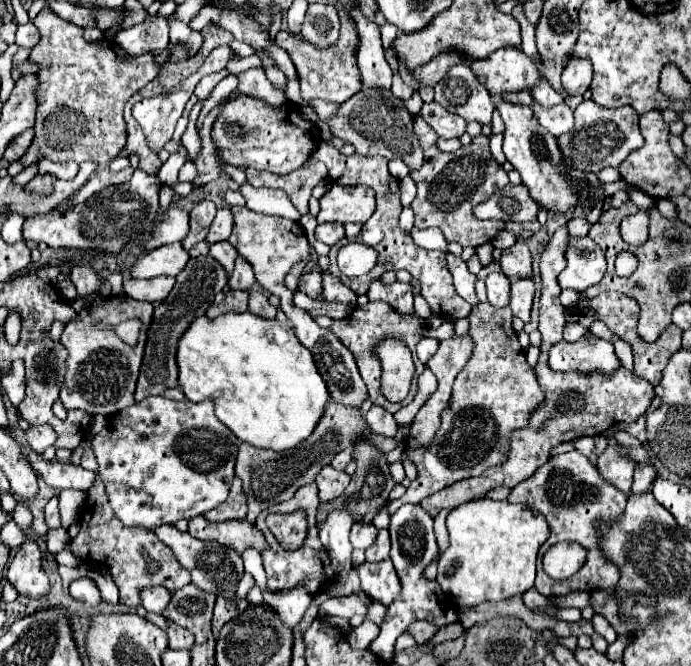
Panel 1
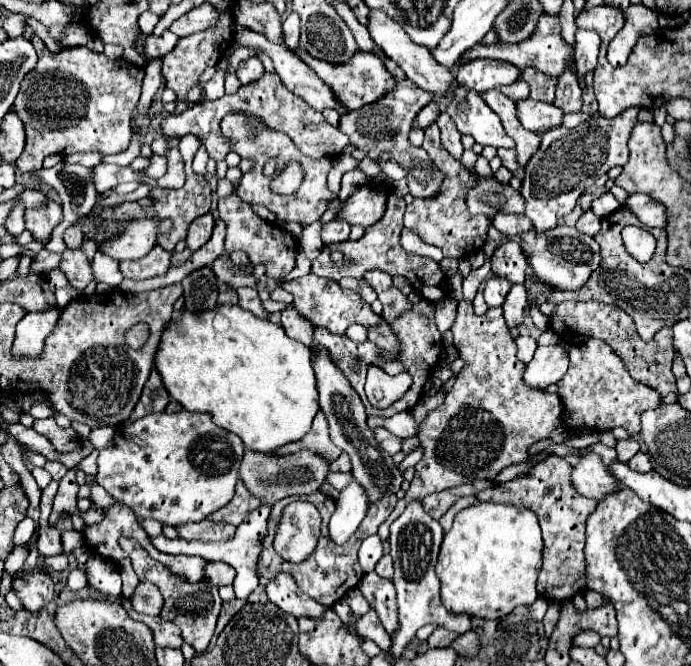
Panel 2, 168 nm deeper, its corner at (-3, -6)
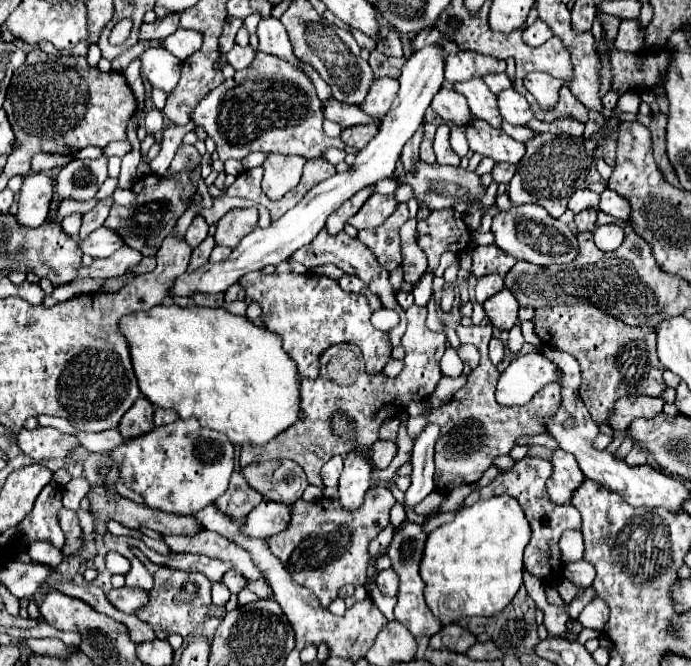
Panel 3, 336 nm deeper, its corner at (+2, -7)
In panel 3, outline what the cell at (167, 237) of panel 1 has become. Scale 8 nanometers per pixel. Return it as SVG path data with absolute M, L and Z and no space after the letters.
M100 227L96 231L92 231L84 241L80 241L80 249L86 255L96 257L108 257L114 251L118 251L120 247L124 247L122 243L122 235L118 235L118 231L110 231L108 227Z

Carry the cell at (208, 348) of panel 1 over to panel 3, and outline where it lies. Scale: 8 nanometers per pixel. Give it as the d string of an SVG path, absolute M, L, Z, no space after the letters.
M158 305L158 307L152 307L150 311L136 311L136 313L126 315L124 319L120 319L120 331L128 339L128 343L130 343L130 357L132 357L134 373L138 377L140 391L156 407L172 407L182 419L188 419L190 415L194 415L202 423L202 427L210 427L214 431L224 433L234 445L244 445L244 443L262 445L262 443L268 443L270 439L274 439L274 435L280 435L282 431L286 431L286 427L292 427L294 423L298 423L298 419L300 419L300 415L298 415L298 389L300 389L298 365L288 359L290 355L282 349L282 341L278 339L278 335L266 331L264 327L254 325L250 319L232 315L232 313L224 311L224 307L212 309L212 307L198 307L198 305L192 305L192 307Z

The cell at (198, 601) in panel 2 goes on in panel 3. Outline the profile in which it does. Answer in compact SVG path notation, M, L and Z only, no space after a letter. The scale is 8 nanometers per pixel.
M134 551L136 557L142 561L142 565L150 571L154 577L154 587L150 591L150 601L144 609L138 611L138 617L150 625L154 625L158 639L168 639L170 633L178 633L182 637L188 637L196 627L200 627L210 611L212 599L210 599L210 587L212 583L202 573L186 573L178 569L170 569L164 565L154 565L150 559L144 557L142 551Z

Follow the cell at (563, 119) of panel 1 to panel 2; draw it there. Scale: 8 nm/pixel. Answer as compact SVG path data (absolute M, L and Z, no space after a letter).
M531 98L517 100L517 118L525 130L537 132L543 128L557 128L563 118L563 110L547 102L535 102Z

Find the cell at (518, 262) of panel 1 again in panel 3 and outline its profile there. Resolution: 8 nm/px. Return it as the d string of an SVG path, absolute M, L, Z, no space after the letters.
M474 247L472 251L472 273L476 277L484 277L488 273L498 273L506 277L506 271L516 263L512 255L506 255L504 251L498 251L498 247Z

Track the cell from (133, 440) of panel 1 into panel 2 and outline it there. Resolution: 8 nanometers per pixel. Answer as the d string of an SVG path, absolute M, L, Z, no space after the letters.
M187 410L175 414L149 414L137 422L127 422L117 428L113 440L99 452L99 472L95 478L111 496L117 498L117 502L129 506L137 516L179 526L207 518L233 498L243 452L245 448L241 448L241 438L215 426L209 414Z

